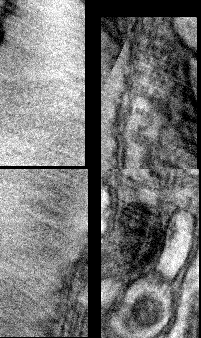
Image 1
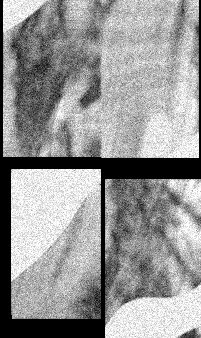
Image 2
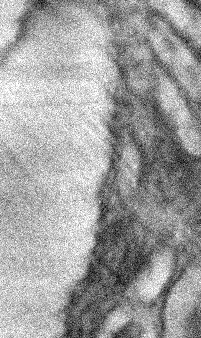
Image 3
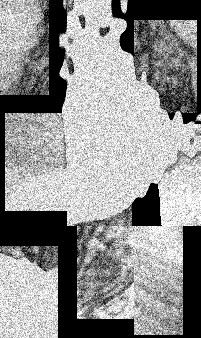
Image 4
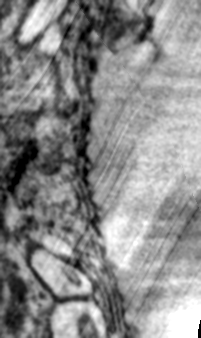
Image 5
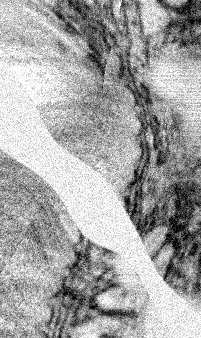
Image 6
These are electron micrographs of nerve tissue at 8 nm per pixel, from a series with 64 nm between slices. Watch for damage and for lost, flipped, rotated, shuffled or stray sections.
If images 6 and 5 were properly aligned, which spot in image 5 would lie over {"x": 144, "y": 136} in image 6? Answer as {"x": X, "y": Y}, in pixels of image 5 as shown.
{"x": 82, "y": 160}

